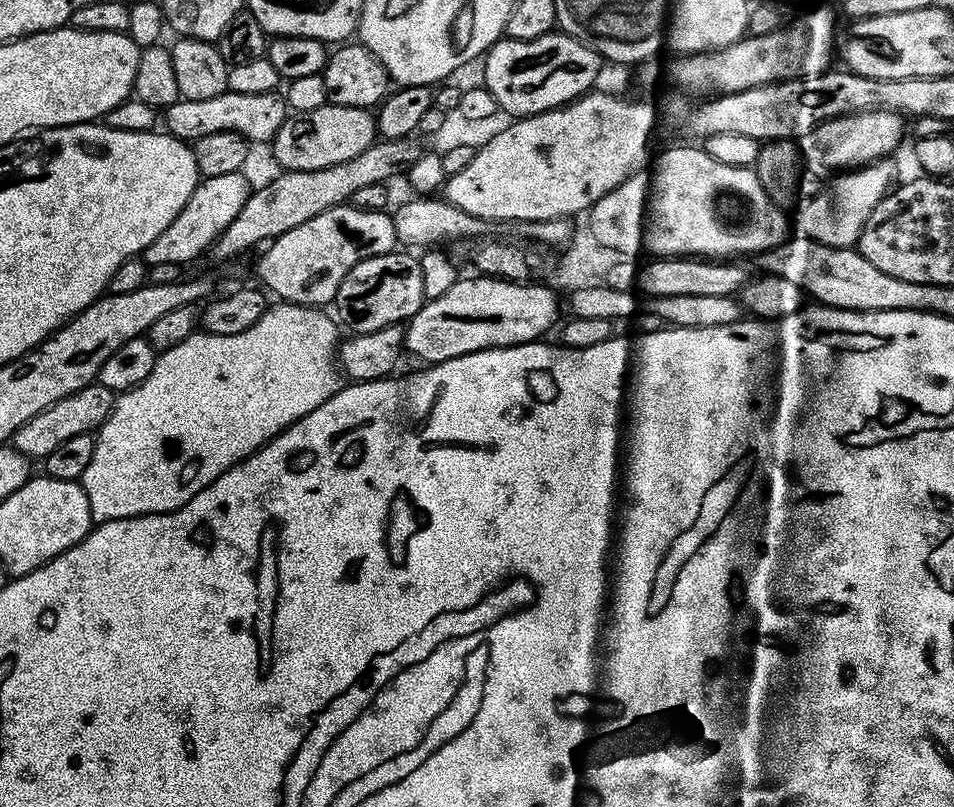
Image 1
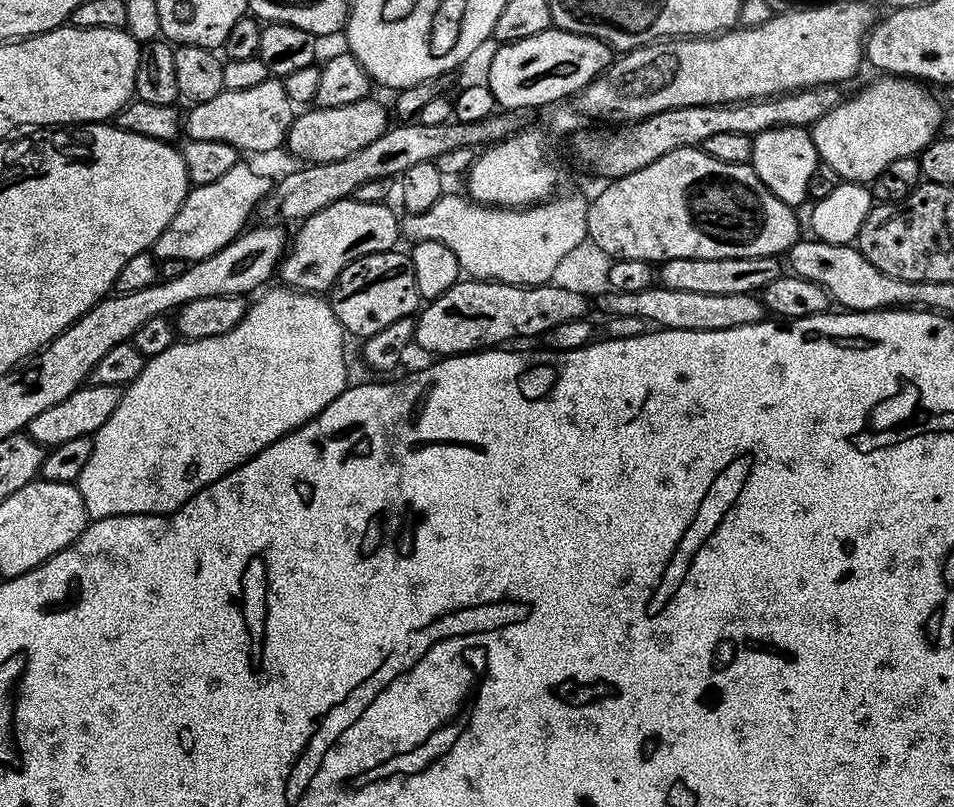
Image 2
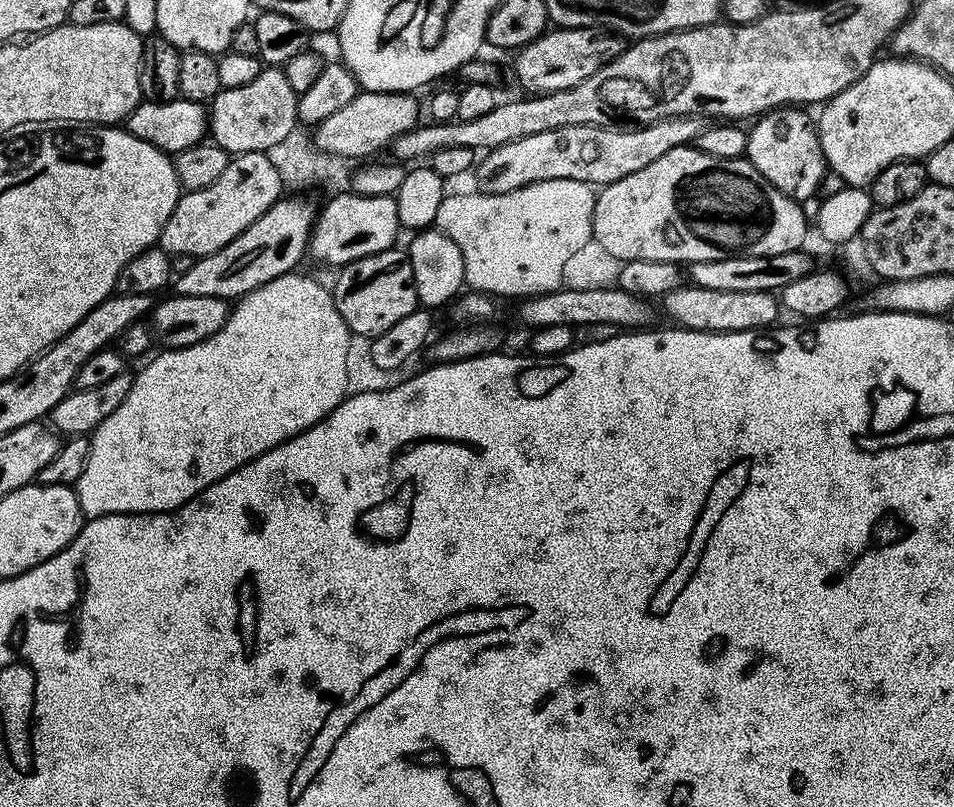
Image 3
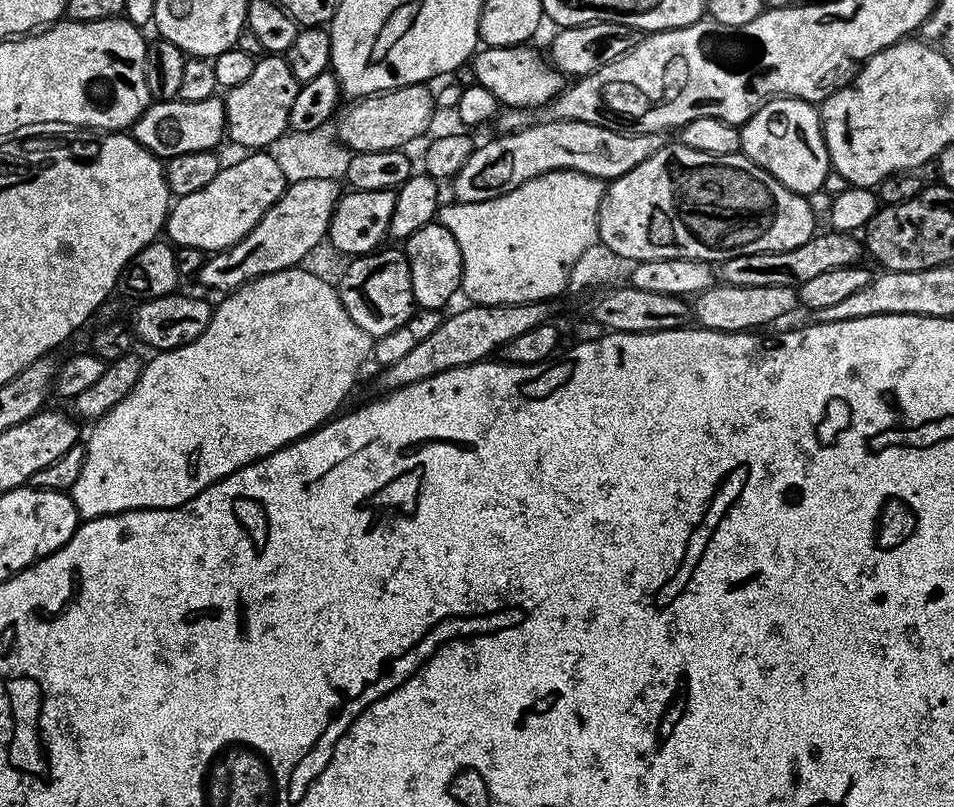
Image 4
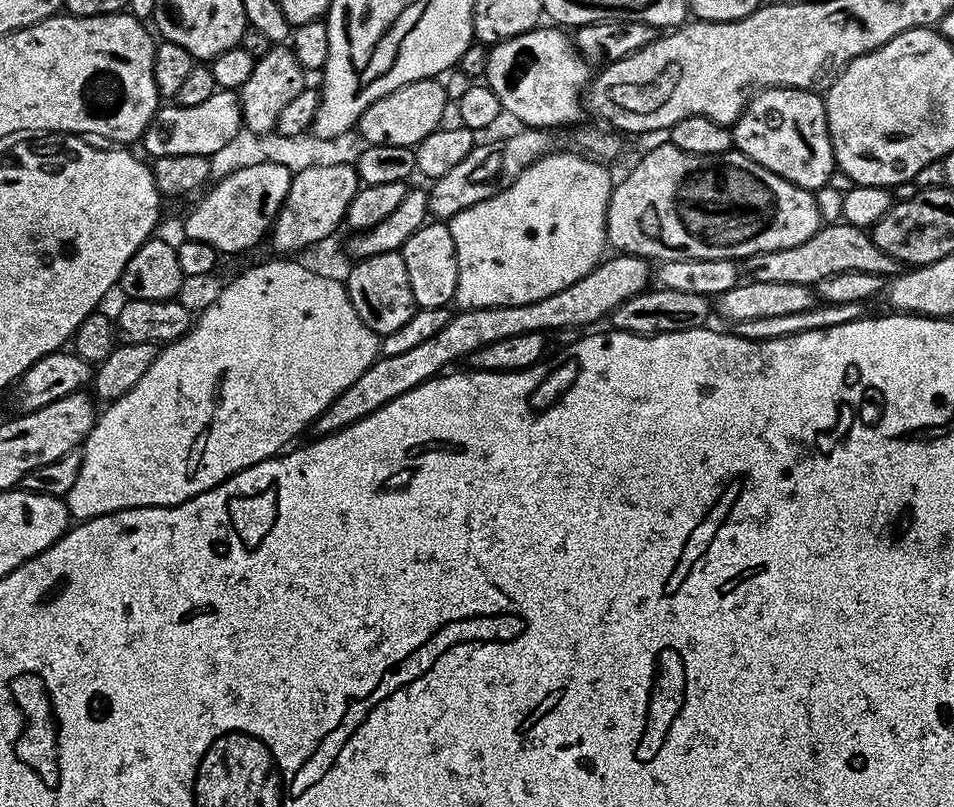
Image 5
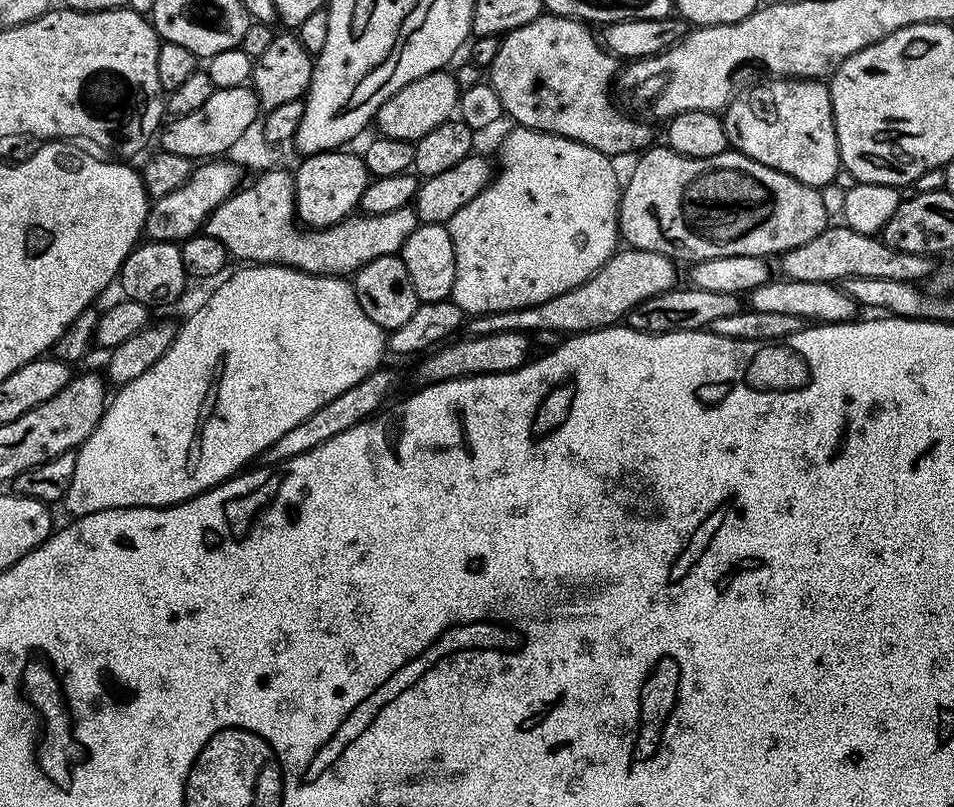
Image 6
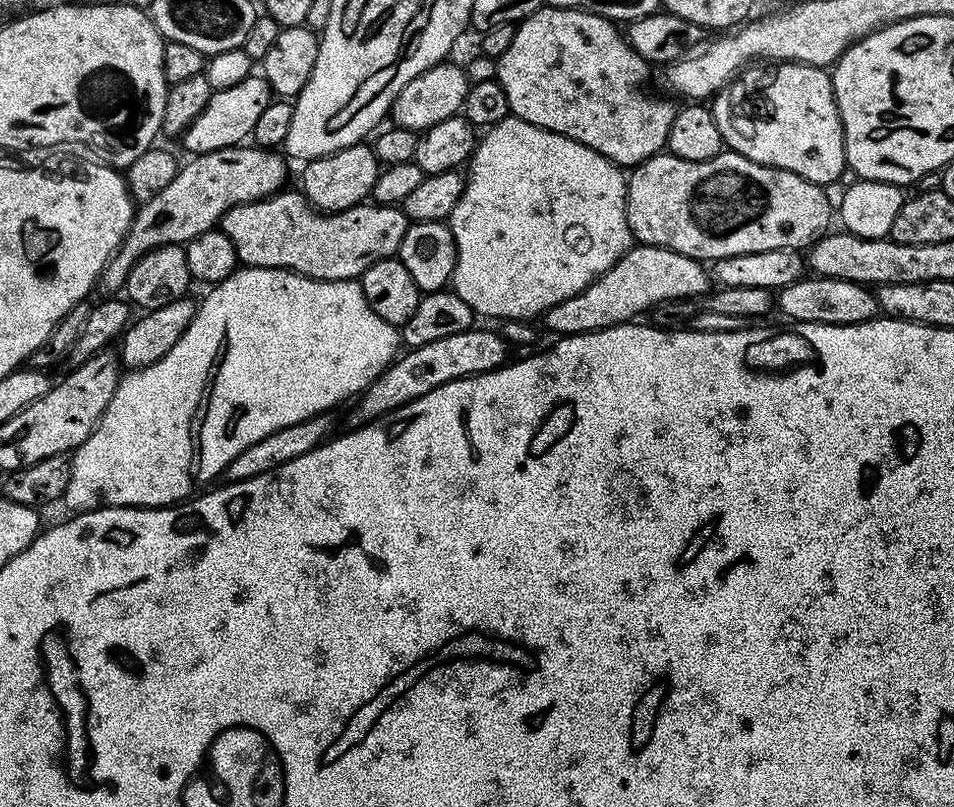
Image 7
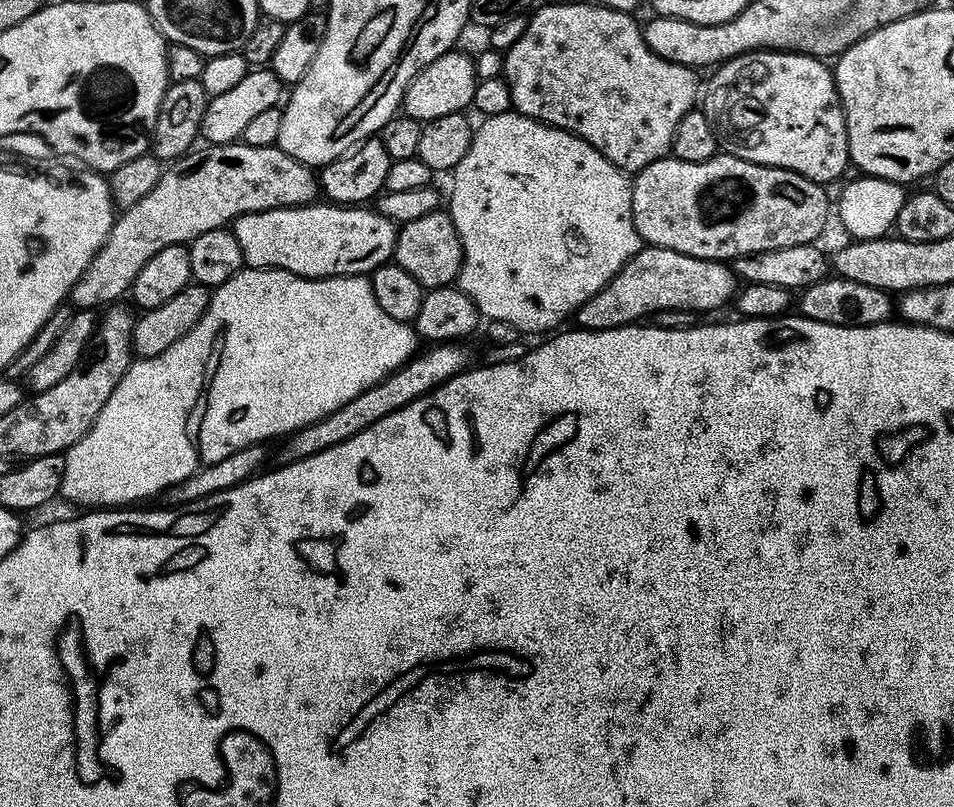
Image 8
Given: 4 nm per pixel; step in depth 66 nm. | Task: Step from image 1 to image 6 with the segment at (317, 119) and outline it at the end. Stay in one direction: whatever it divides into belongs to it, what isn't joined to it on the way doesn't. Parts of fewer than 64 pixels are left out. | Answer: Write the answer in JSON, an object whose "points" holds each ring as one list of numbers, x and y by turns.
{"points":[[451,71,431,72,398,90,376,112,374,127,379,135,399,140,420,140,434,126,442,126,442,122,453,119,460,103,460,91,456,85,455,75]]}

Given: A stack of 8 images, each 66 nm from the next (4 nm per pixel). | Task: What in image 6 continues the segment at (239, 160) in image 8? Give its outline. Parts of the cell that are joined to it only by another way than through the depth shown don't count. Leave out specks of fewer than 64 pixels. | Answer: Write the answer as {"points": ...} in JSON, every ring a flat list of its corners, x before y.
{"points":[[220,158,197,163,193,167,192,177,182,186,178,186,178,190,151,201,148,217,144,223,147,239,183,242,188,237,197,235,208,220,208,215,241,187,240,174,242,168,239,165,225,162]]}

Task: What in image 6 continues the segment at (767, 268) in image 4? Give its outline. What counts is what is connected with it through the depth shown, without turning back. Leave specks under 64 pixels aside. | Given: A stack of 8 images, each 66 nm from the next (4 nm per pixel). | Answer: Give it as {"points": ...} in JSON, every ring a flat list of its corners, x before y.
{"points":[[829,226,818,234,818,238,810,238,810,242,802,242,802,246,794,246,794,250,783,253,779,257,780,268,785,277,798,282,843,282,850,278,890,278,893,282,924,282,933,275,933,257,922,254,902,254,902,250,894,250,883,239,876,236,858,234,858,230,847,226]]}

